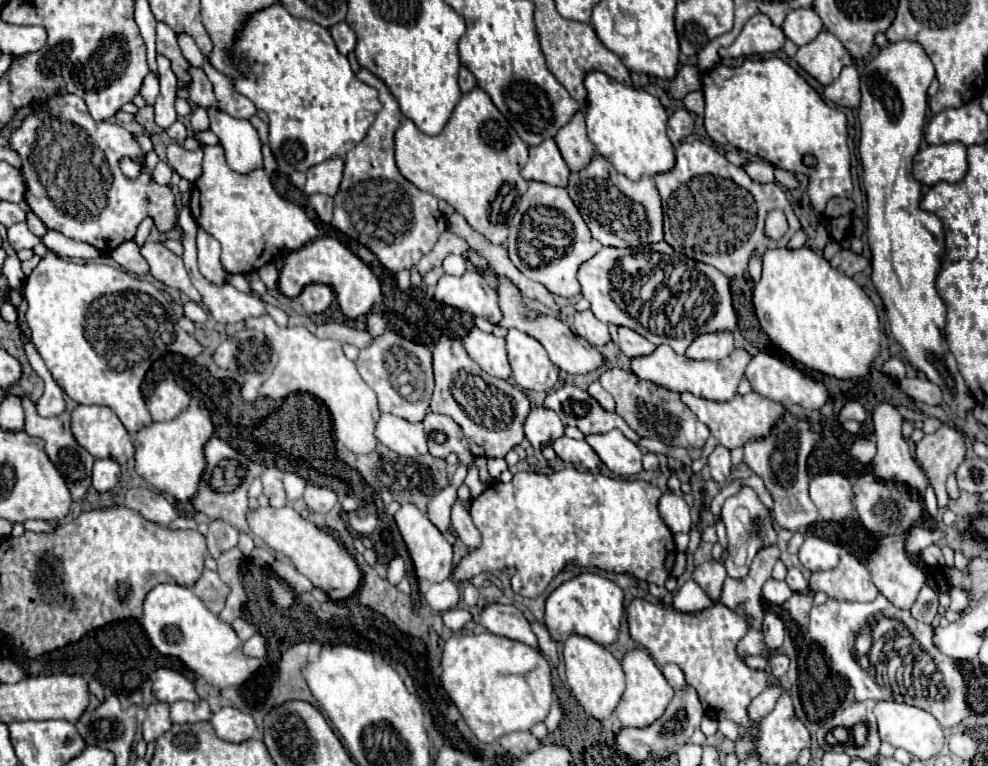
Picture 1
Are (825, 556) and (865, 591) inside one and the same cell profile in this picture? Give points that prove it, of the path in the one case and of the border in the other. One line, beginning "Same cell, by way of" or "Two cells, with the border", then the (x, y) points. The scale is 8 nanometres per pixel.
Two cells, with the border (809, 574), (817, 573), (820, 571), (832, 570), (833, 568), (835, 568), (835, 566), (839, 563), (840, 553), (842, 553), (843, 550)

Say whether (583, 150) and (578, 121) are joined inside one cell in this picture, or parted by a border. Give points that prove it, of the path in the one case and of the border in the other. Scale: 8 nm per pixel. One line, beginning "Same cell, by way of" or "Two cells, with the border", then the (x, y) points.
Same cell, by way of (578, 136)

